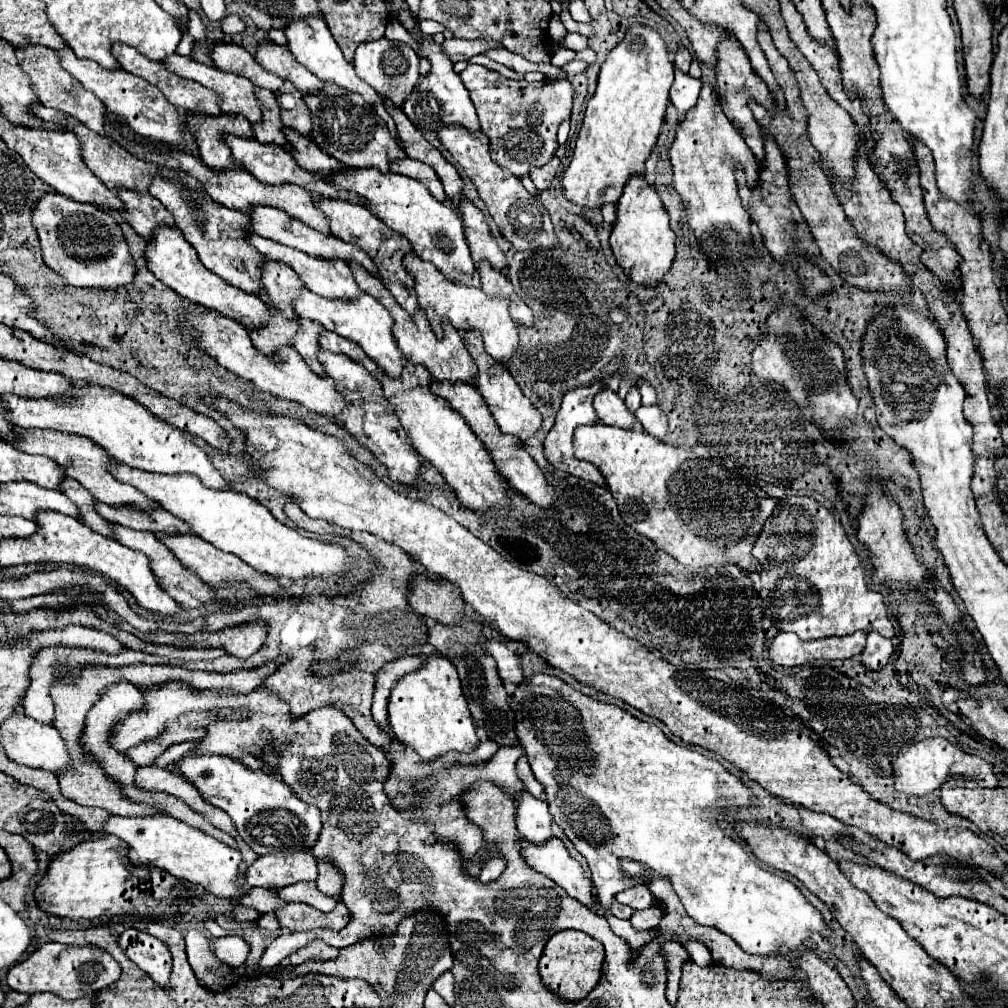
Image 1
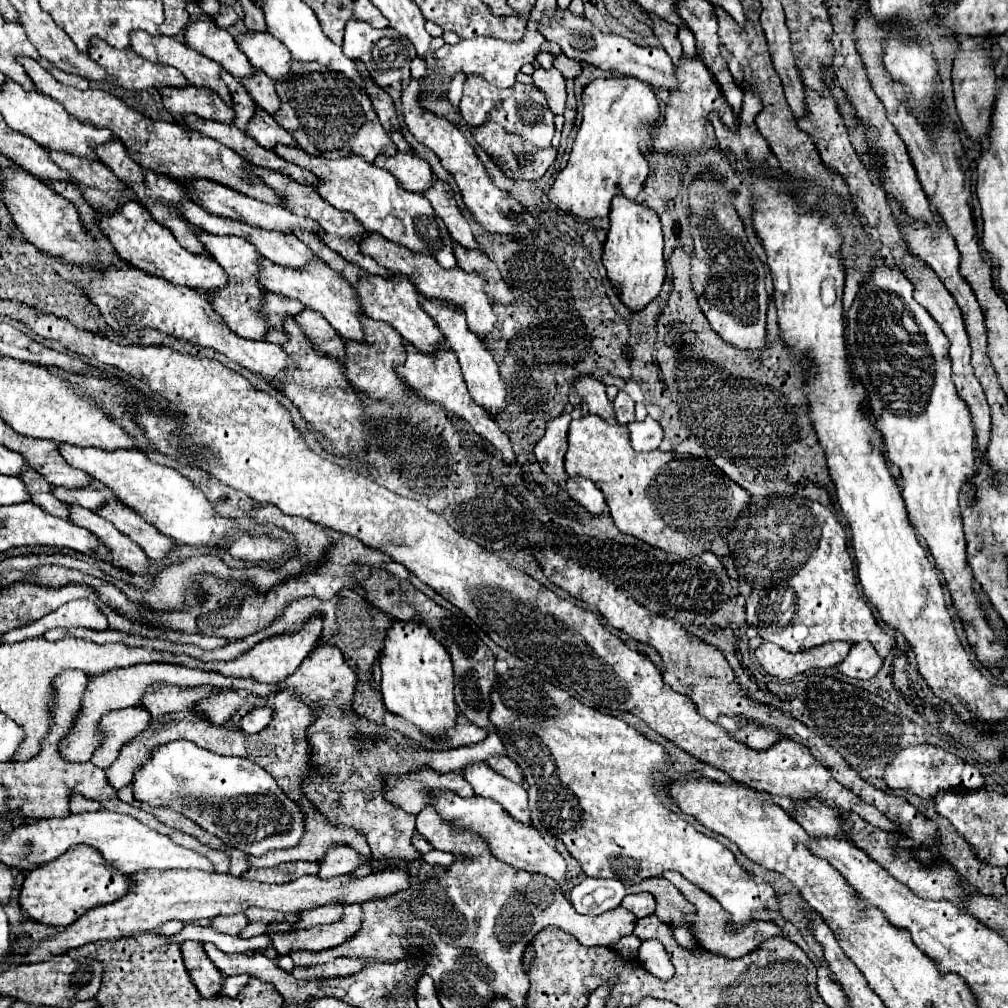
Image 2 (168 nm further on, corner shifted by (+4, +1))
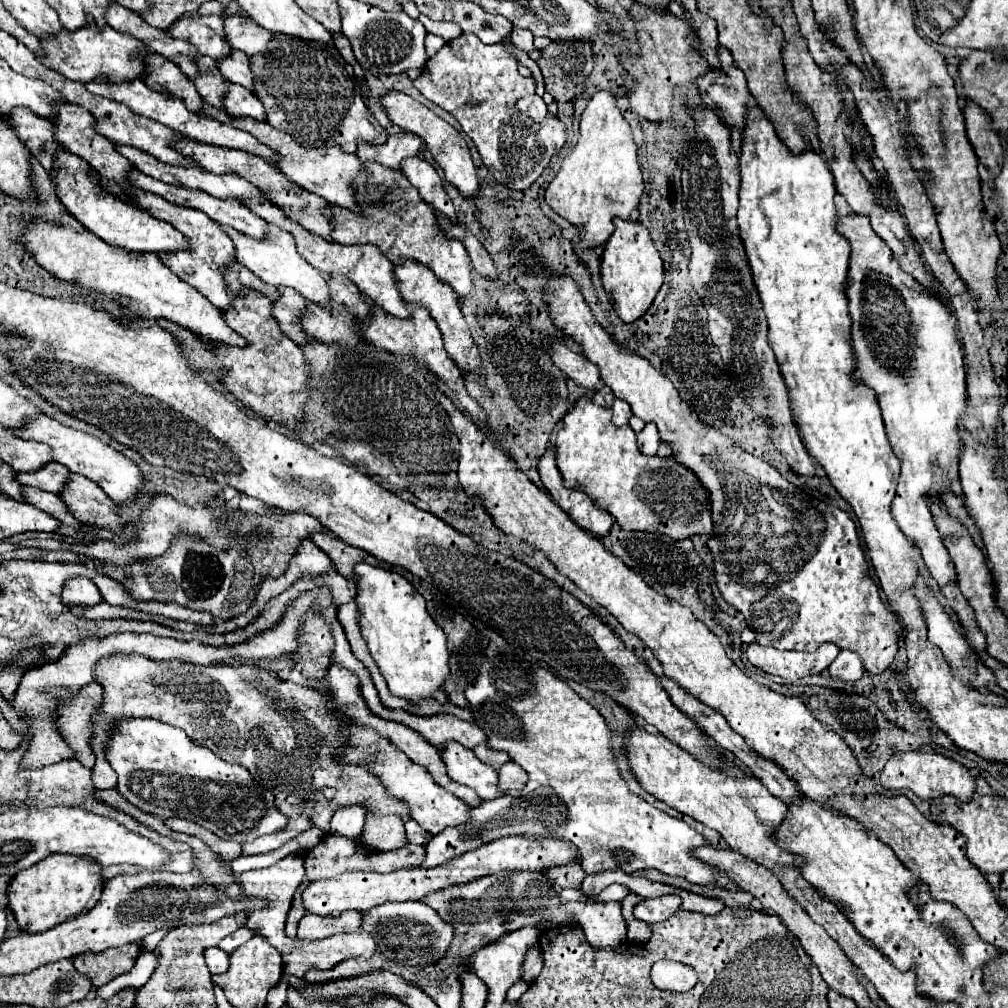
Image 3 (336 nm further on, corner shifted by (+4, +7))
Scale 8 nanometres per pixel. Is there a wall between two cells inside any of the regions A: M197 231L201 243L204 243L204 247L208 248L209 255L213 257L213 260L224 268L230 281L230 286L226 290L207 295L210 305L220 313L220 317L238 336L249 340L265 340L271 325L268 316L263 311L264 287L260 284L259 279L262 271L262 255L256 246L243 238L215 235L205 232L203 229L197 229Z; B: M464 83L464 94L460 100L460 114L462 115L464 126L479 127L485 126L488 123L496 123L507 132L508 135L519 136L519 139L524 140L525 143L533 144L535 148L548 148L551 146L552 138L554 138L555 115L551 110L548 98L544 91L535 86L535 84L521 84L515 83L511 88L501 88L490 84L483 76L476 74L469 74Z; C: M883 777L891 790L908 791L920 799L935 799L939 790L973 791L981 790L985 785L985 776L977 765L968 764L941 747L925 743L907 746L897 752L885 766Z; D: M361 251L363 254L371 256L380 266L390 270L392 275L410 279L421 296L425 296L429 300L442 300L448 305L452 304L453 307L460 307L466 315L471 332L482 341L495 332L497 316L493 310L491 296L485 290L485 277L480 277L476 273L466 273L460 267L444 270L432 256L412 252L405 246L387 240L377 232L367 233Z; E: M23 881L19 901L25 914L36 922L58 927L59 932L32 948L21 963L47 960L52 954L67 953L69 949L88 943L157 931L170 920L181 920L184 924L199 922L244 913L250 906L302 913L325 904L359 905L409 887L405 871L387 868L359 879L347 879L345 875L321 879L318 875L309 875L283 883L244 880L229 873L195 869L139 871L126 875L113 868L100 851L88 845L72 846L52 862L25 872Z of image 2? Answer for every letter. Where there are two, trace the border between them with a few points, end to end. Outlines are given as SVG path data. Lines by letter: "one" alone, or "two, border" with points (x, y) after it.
A: one
B: one
C: one
D: one
E: two, border (129, 875), (134, 887), (122, 897), (89, 909), (65, 928), (59, 929)

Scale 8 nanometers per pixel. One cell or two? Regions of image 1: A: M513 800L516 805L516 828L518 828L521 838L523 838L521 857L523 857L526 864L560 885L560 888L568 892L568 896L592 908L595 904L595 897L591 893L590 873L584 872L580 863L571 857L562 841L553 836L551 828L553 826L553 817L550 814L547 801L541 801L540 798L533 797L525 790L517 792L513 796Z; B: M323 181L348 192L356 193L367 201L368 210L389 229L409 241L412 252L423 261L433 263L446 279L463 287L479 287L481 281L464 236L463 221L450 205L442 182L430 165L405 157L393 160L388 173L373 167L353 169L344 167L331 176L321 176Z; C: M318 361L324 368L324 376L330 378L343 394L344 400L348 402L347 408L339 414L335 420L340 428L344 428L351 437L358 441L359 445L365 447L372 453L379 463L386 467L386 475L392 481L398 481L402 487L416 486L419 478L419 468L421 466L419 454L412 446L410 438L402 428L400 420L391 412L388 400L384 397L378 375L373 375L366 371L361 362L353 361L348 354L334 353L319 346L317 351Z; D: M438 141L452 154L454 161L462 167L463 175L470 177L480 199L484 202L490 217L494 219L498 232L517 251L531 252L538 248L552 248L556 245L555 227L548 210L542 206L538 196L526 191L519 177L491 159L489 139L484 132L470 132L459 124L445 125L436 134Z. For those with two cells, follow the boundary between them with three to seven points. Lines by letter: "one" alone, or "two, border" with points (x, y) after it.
A: two, border (552, 836), (542, 843), (532, 843), (529, 840), (523, 840)
B: two, border (389, 172), (397, 172), (414, 178), (437, 200), (449, 203)
C: one
D: one

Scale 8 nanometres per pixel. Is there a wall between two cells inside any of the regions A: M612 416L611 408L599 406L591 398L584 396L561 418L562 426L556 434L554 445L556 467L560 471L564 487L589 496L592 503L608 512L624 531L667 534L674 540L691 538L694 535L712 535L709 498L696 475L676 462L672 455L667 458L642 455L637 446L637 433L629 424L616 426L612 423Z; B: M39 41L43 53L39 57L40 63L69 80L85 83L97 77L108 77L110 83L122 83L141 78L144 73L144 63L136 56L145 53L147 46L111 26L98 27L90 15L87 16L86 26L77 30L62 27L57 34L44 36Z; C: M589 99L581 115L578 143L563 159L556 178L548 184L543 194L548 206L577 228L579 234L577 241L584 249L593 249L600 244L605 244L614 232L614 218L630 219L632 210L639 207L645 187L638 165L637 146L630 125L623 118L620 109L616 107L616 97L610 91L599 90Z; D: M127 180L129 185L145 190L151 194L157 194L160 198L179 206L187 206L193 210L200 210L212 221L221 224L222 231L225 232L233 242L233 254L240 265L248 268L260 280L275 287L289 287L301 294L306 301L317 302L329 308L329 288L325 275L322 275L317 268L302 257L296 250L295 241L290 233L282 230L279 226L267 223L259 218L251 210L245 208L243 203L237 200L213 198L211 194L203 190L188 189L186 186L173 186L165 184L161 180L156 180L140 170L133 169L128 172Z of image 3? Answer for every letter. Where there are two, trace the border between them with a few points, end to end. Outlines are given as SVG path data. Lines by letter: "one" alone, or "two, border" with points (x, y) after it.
A: one
B: one
C: one
D: two, border (267, 223), (261, 237), (253, 237), (234, 227), (221, 225)

